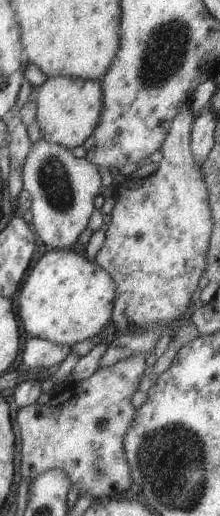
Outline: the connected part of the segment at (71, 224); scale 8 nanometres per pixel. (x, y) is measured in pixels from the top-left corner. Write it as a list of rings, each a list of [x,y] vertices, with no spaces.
[[[42,139],[33,144],[21,173],[23,188],[32,197],[31,225],[35,234],[49,250],[70,249],[88,226],[88,219],[96,208],[94,198],[102,192],[103,180],[98,167],[86,157],[77,157],[71,149]]]

